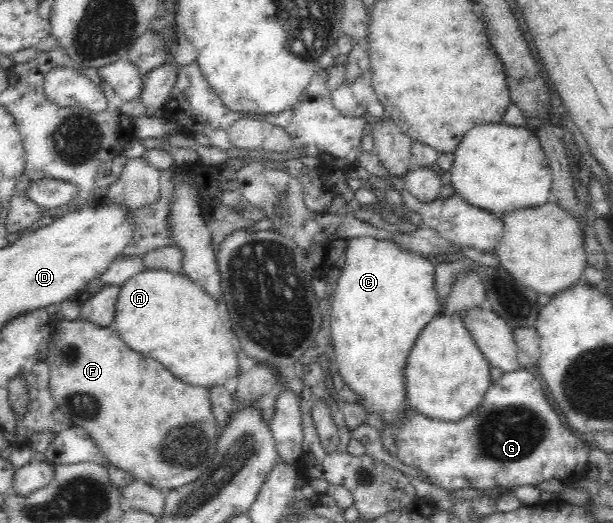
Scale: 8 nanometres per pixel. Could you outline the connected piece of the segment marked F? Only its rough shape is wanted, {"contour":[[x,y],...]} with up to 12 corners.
{"contour":[[59,320],[57,405],[113,466],[168,492],[209,467],[207,387]]}

